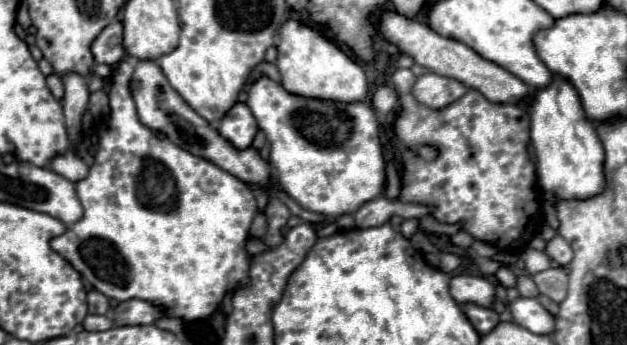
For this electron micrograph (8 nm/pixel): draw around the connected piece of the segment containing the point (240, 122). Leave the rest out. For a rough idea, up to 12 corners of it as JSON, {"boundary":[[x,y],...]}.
{"boundary":[[236,103],[218,133],[236,149],[250,147],[256,119],[246,103]]}

